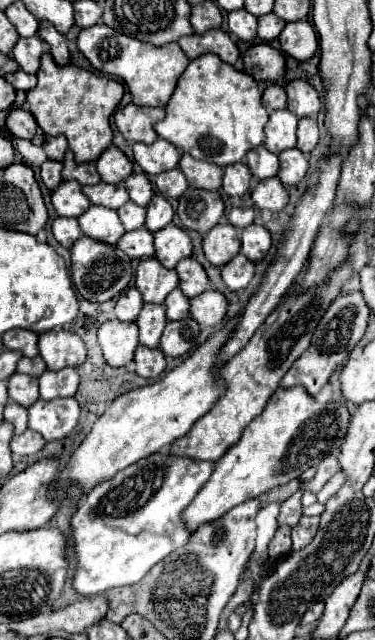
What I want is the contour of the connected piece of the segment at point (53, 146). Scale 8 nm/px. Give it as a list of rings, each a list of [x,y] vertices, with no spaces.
[[[56,135],[56,137],[46,137],[46,141],[44,141],[42,147],[44,147],[48,159],[62,161],[64,159],[64,153],[68,149],[68,143],[66,143],[66,137],[64,135]]]

